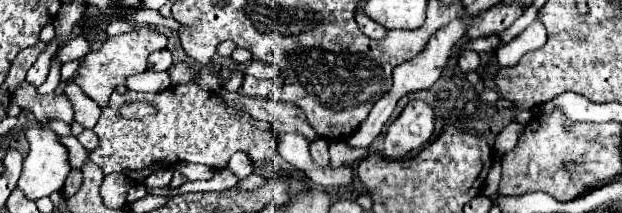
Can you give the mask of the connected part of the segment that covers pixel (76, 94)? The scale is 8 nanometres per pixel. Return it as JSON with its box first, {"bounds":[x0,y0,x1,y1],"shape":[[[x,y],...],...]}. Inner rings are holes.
{"bounds":[64,81,100,129],"shape":[[[70,81],[64,87],[64,95],[74,105],[74,121],[80,123],[84,129],[94,129],[94,125],[98,123],[98,117],[100,117],[100,107],[88,95],[84,95],[82,89],[74,81]]]}

